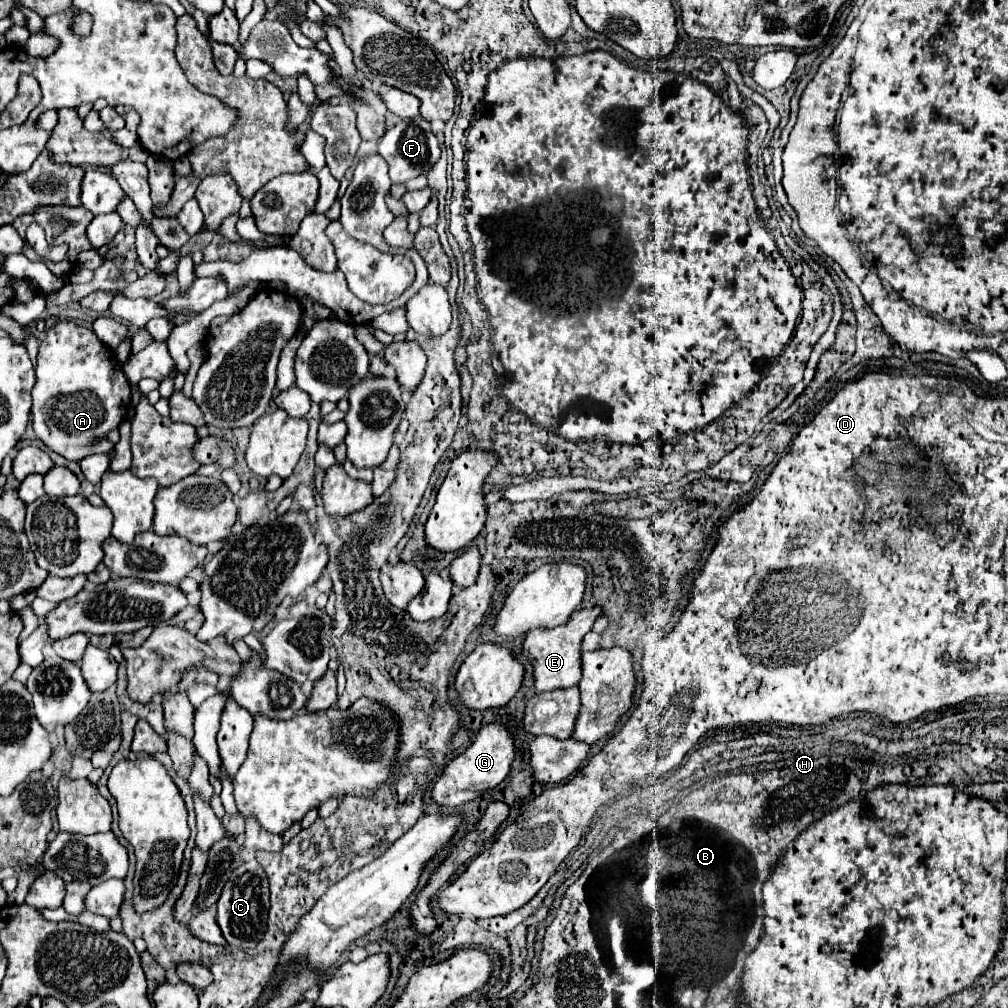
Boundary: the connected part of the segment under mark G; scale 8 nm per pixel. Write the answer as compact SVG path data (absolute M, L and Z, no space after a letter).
M493 723L481 727L475 741L443 769L441 777L433 785L431 799L437 805L445 805L445 807L459 807L463 803L473 801L475 797L497 787L507 777L513 757L515 757L513 737L503 725Z

